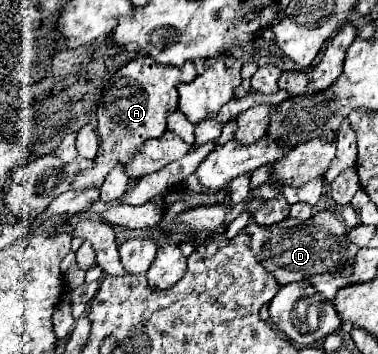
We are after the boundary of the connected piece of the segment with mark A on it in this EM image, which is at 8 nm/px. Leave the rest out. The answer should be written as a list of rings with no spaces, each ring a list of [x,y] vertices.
[[[138,57],[114,73],[102,93],[102,103],[96,113],[100,133],[100,149],[96,161],[86,173],[76,177],[72,189],[102,185],[110,169],[130,161],[146,139],[162,137],[166,131],[166,117],[178,109],[176,85],[182,81],[192,81],[194,77],[196,69],[192,61],[186,61],[182,67],[172,67],[152,61],[152,57]]]

